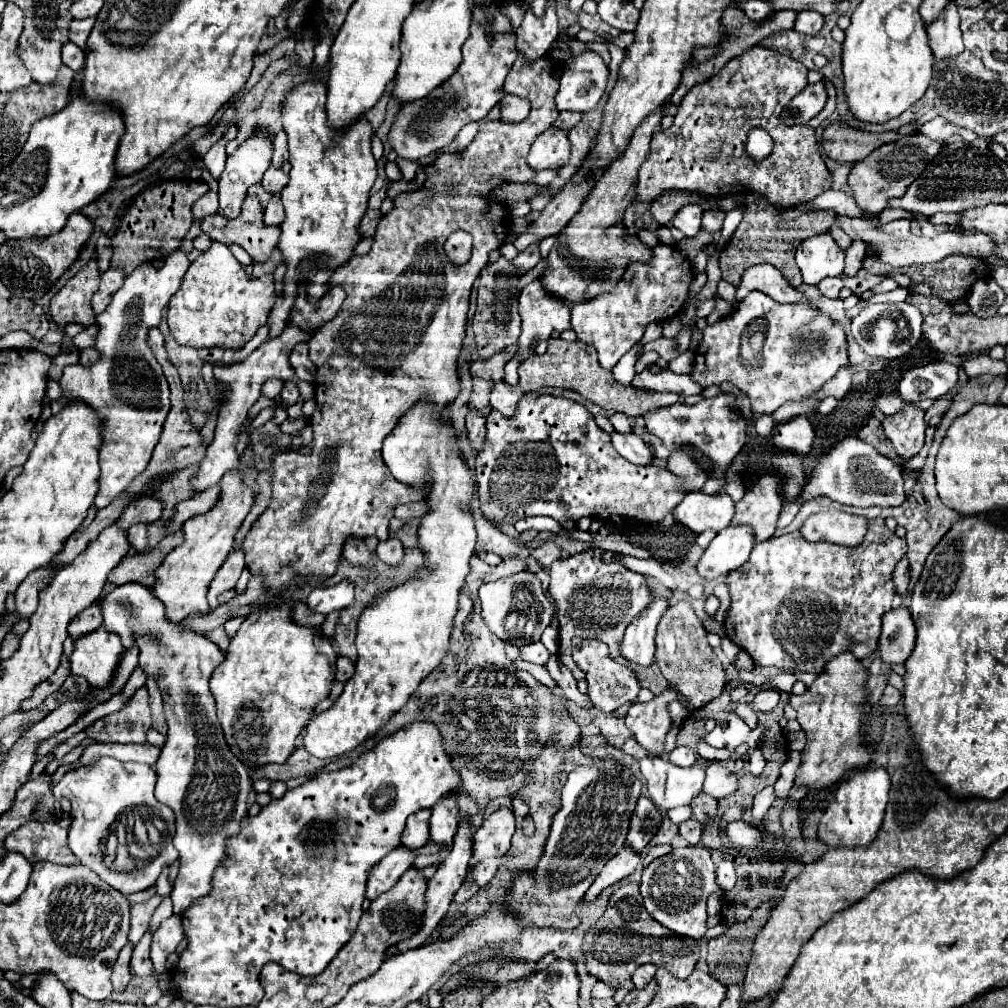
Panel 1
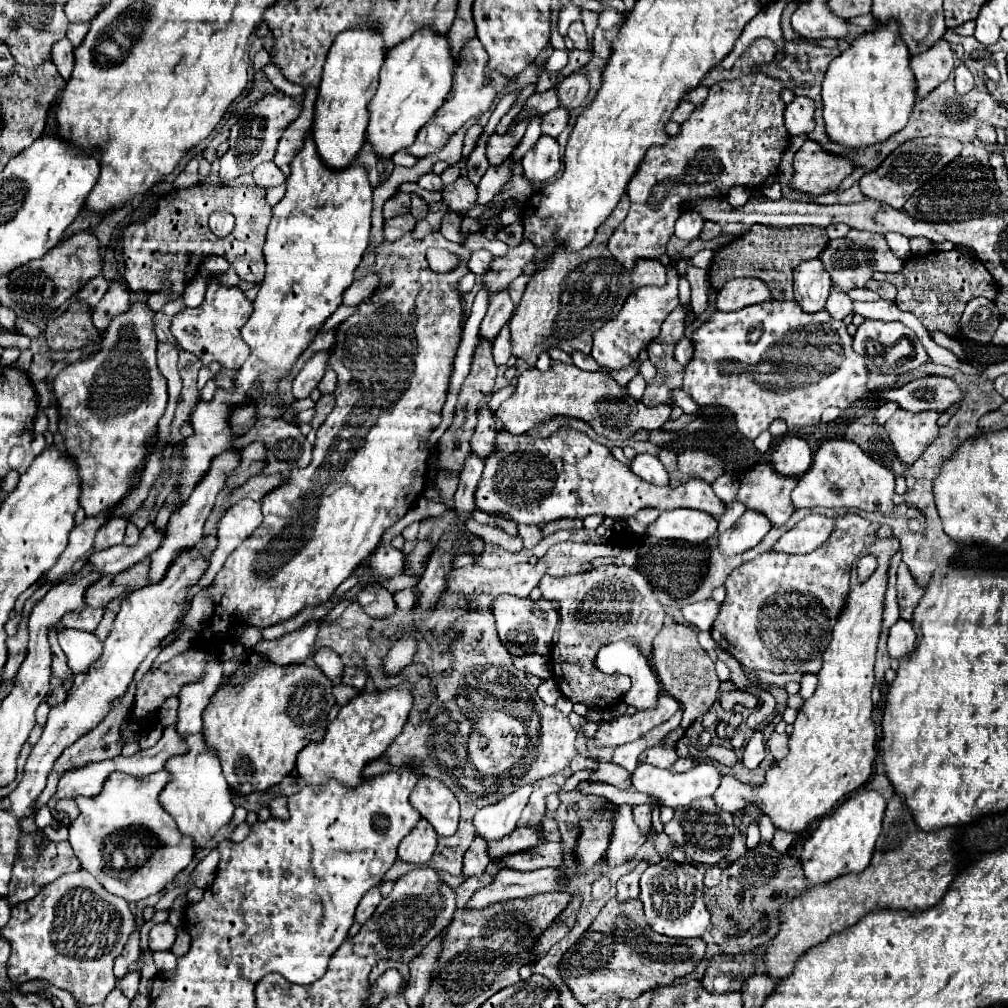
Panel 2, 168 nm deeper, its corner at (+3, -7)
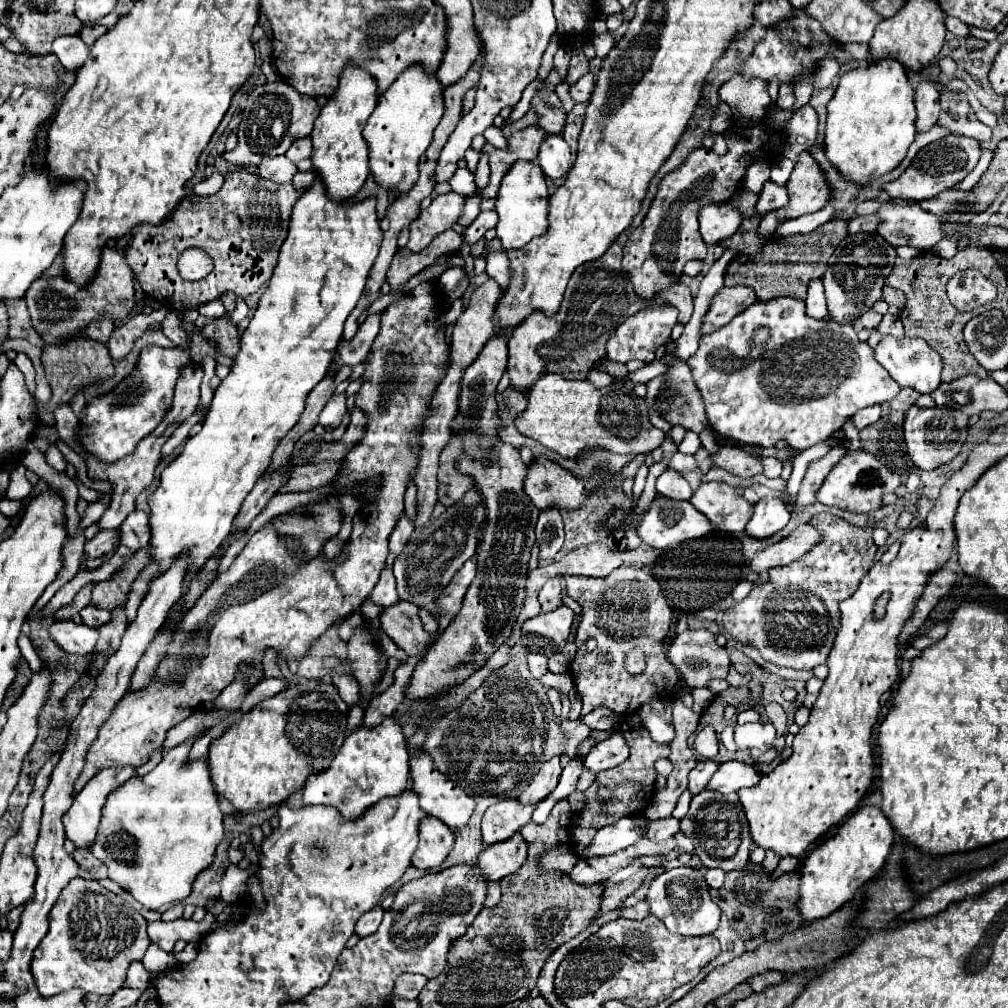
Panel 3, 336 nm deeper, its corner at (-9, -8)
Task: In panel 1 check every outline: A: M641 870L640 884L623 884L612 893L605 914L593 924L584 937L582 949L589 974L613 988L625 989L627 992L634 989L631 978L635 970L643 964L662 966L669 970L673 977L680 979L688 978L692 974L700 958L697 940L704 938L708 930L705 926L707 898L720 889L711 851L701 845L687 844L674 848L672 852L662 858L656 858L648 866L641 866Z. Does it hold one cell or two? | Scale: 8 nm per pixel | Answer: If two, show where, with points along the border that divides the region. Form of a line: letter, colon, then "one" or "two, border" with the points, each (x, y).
A: two, border (640, 884), (639, 892), (644, 909), (656, 921), (672, 932), (692, 937), (696, 941)

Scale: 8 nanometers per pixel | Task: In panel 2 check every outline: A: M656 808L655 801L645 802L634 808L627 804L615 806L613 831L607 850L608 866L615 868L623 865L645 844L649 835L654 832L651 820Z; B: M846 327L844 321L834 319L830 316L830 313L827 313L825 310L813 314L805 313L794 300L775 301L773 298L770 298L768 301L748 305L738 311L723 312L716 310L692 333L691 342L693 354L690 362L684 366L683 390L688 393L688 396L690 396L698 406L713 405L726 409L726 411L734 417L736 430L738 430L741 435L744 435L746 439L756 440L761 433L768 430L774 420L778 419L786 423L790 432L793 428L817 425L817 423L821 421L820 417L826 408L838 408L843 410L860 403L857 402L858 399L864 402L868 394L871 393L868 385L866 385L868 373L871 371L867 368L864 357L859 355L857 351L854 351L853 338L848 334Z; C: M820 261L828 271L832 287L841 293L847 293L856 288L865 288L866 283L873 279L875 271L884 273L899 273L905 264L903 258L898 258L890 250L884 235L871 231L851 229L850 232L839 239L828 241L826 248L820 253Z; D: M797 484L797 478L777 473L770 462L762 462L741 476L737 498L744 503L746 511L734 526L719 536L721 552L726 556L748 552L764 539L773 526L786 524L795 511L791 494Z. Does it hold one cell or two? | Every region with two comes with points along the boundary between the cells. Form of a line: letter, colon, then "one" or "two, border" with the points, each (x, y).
A: two, border (633, 808), (632, 818), (634, 823), (642, 831), (650, 829)
B: one
C: one
D: two, border (746, 510), (750, 508), (759, 511), (773, 525)

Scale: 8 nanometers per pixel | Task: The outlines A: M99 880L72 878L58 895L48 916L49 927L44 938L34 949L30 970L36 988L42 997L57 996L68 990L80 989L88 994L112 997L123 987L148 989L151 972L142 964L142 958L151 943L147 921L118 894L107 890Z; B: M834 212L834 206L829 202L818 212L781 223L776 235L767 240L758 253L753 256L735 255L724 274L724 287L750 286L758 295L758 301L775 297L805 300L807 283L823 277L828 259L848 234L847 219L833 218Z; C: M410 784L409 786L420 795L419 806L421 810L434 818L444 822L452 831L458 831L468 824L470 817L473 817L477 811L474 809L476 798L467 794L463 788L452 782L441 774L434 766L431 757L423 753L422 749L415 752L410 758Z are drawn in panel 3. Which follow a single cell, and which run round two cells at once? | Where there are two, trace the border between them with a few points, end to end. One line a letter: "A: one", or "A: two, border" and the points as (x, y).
A: two, border (141, 961), (135, 960), (127, 967), (125, 986)
B: two, border (833, 218), (808, 233), (795, 233), (782, 237), (775, 236)
C: one

